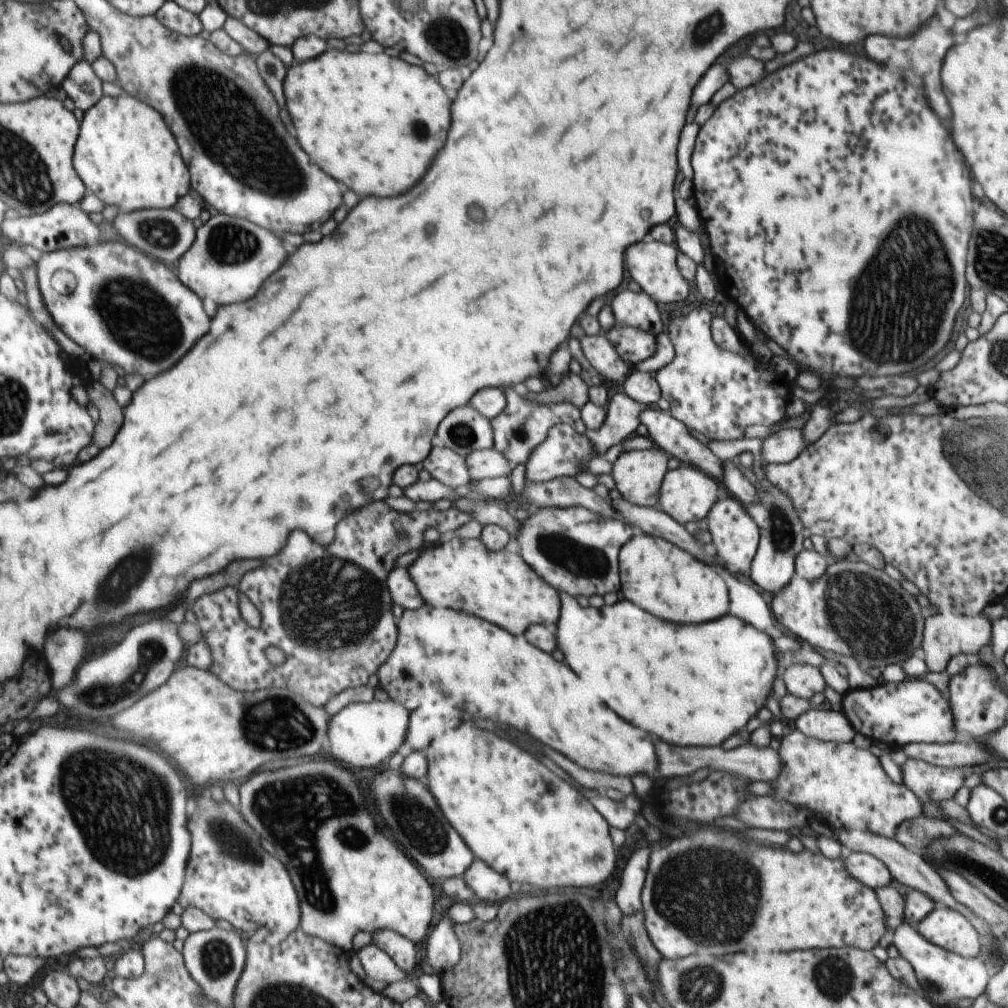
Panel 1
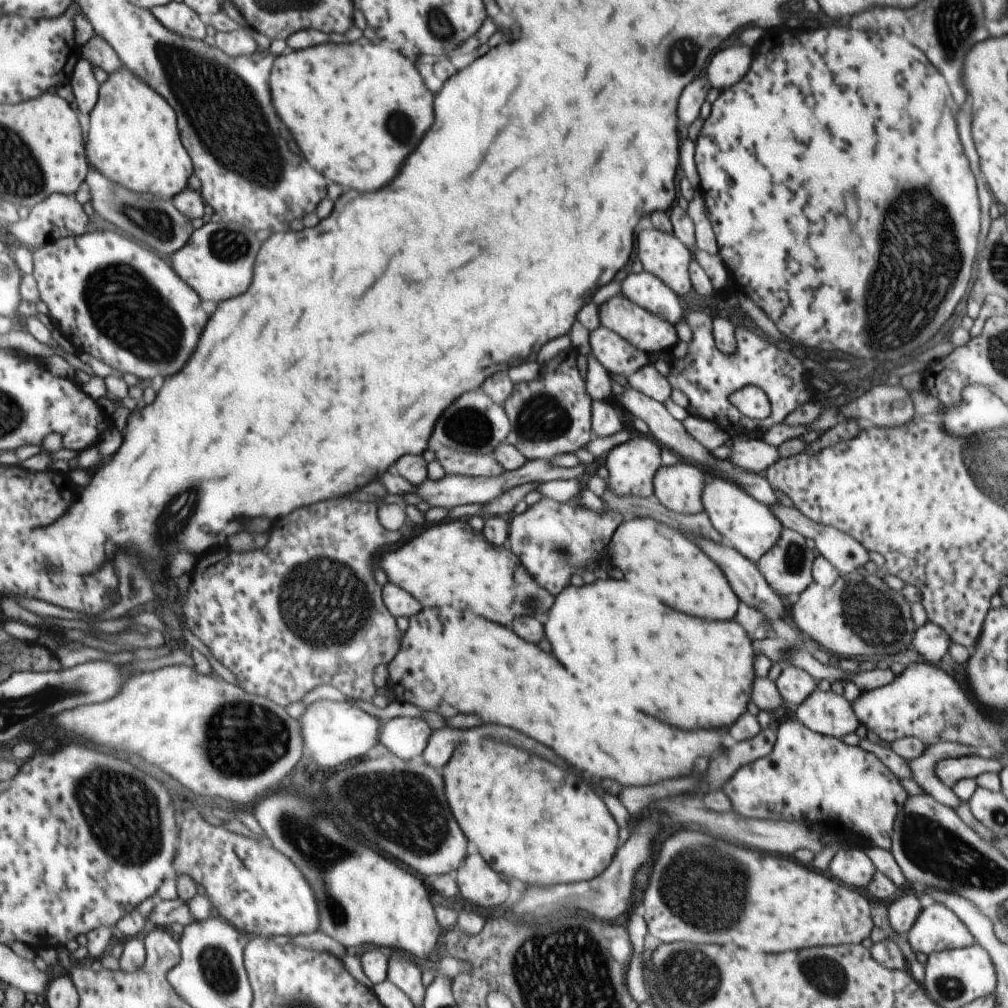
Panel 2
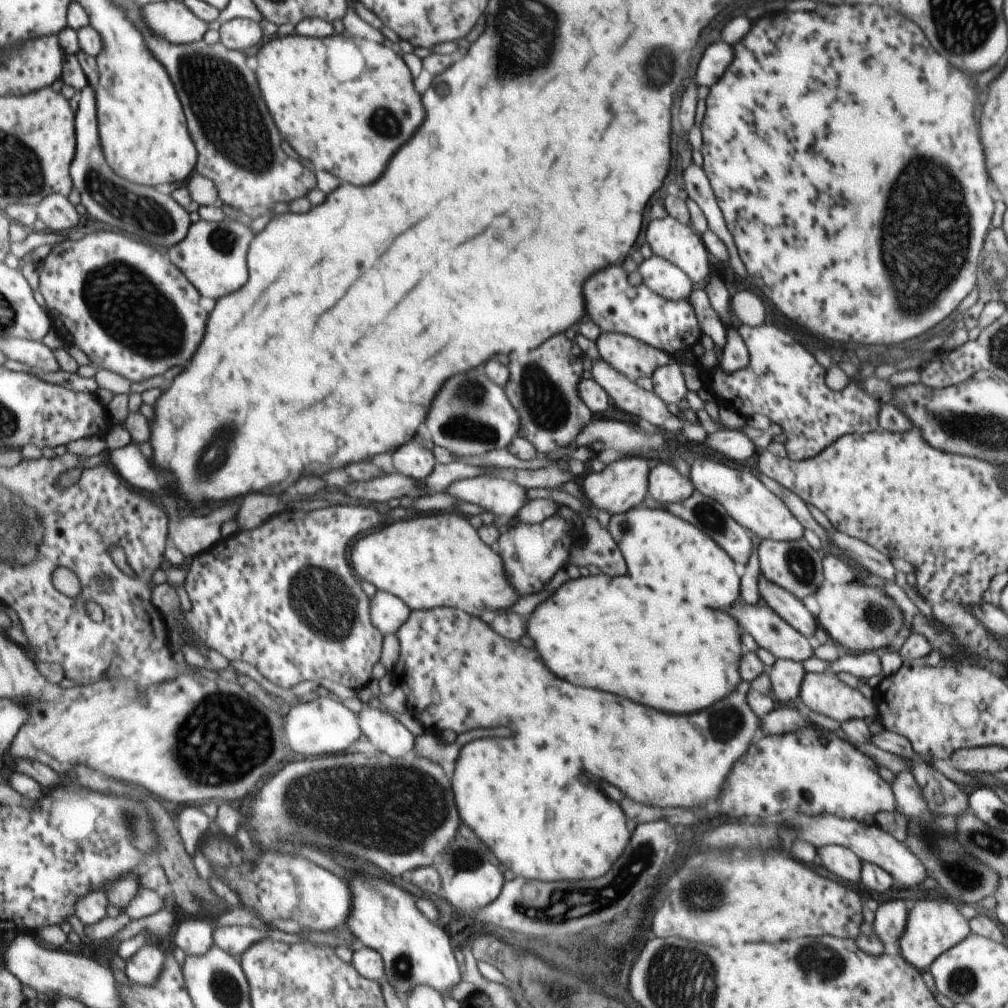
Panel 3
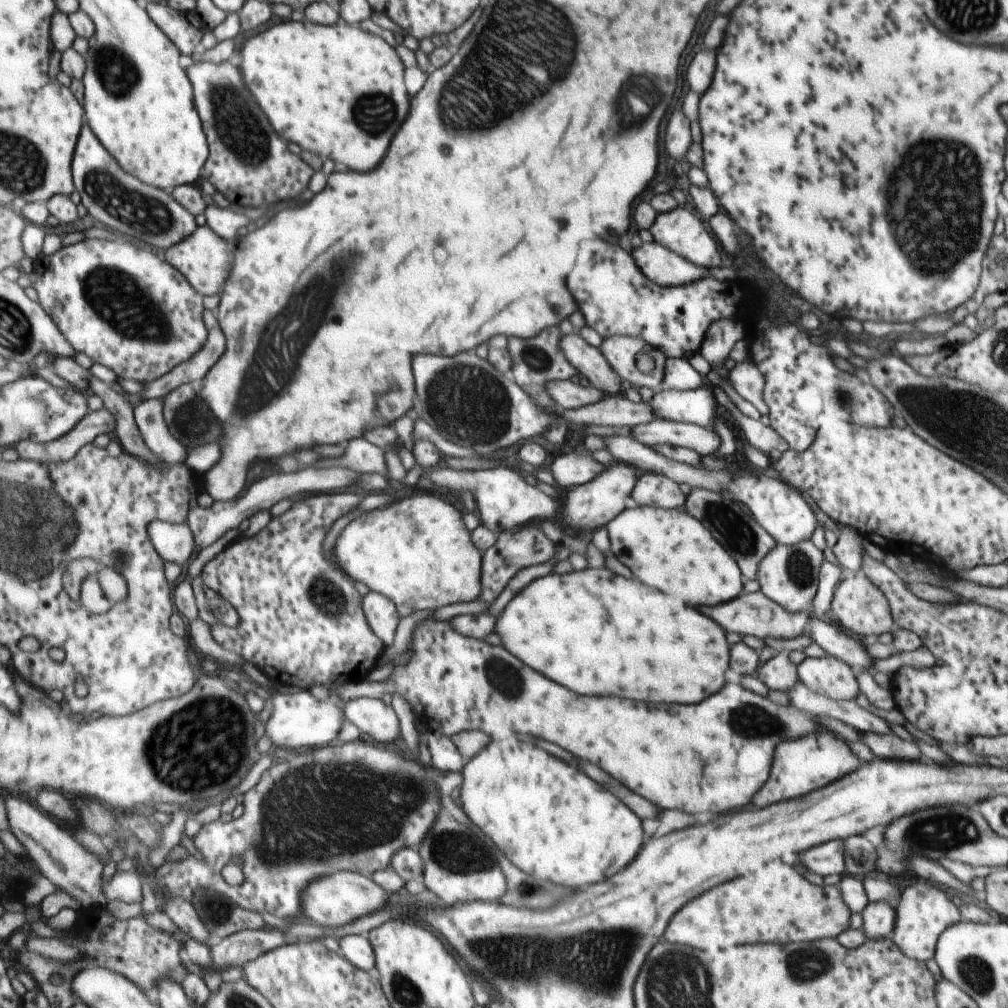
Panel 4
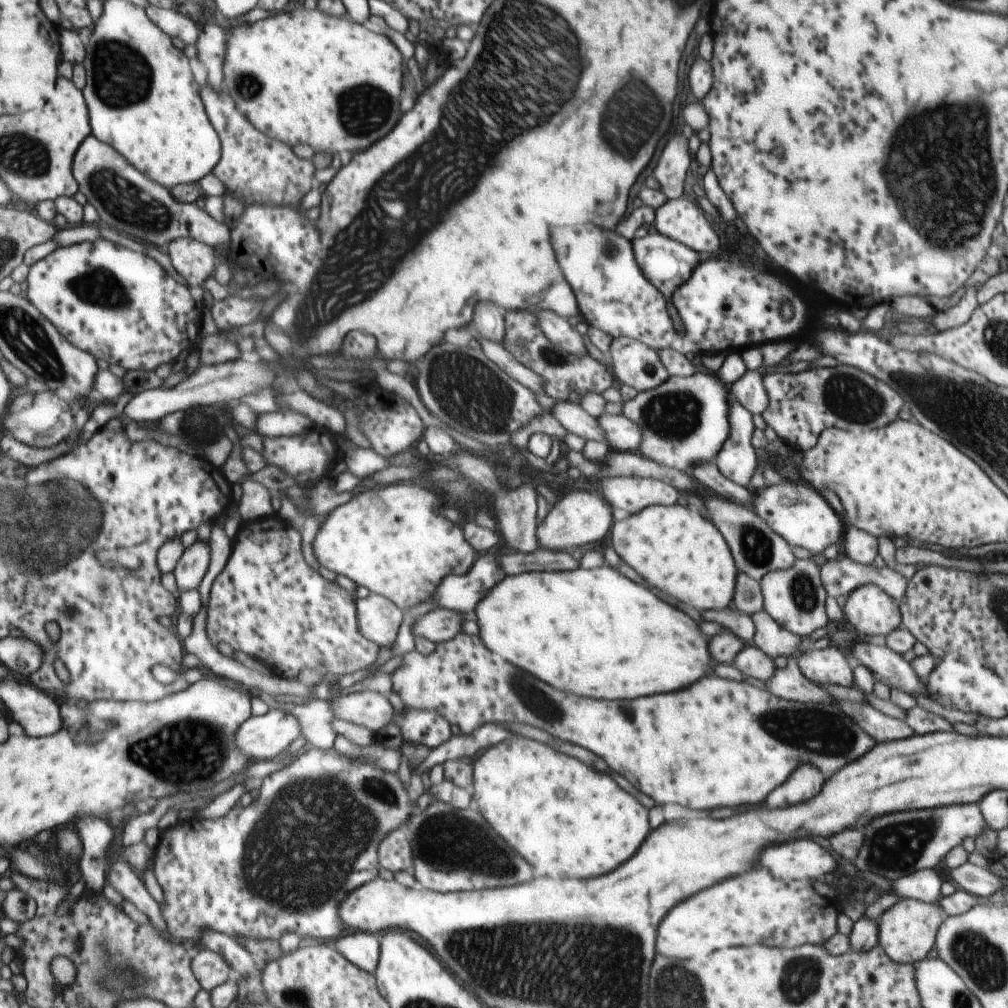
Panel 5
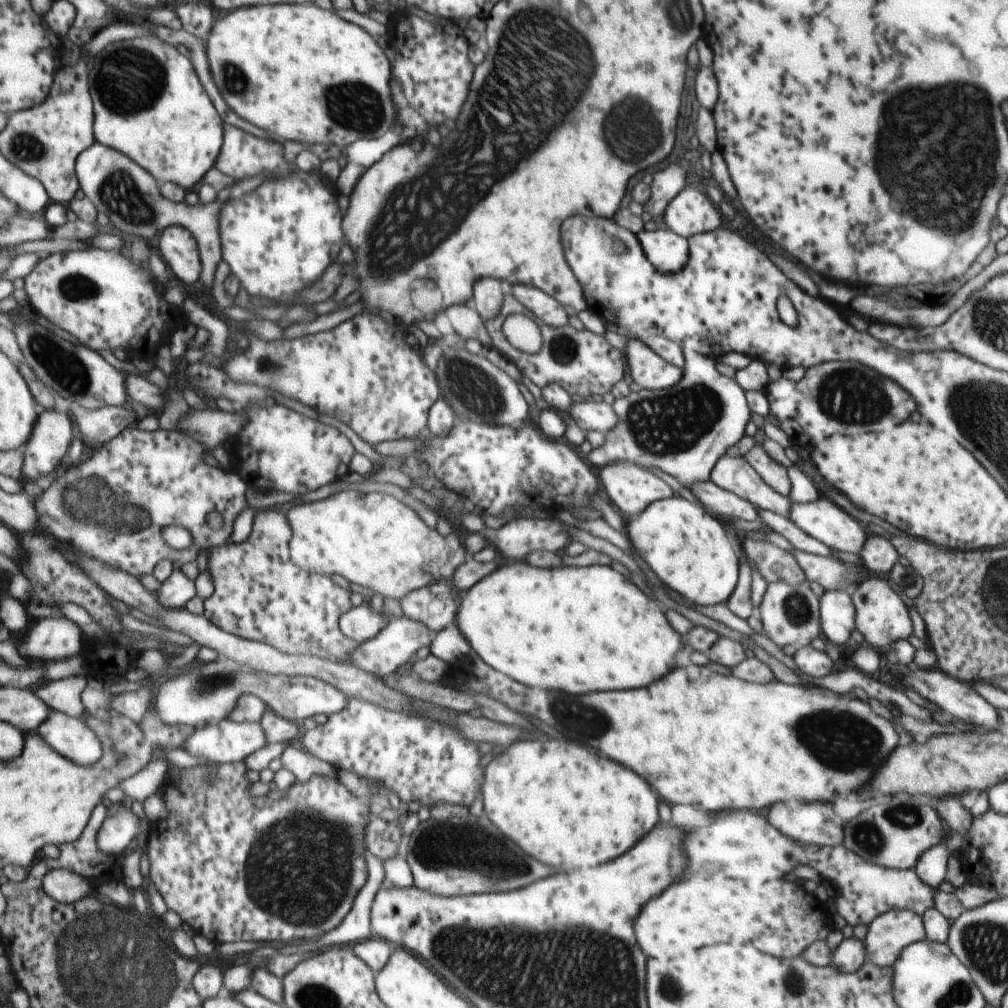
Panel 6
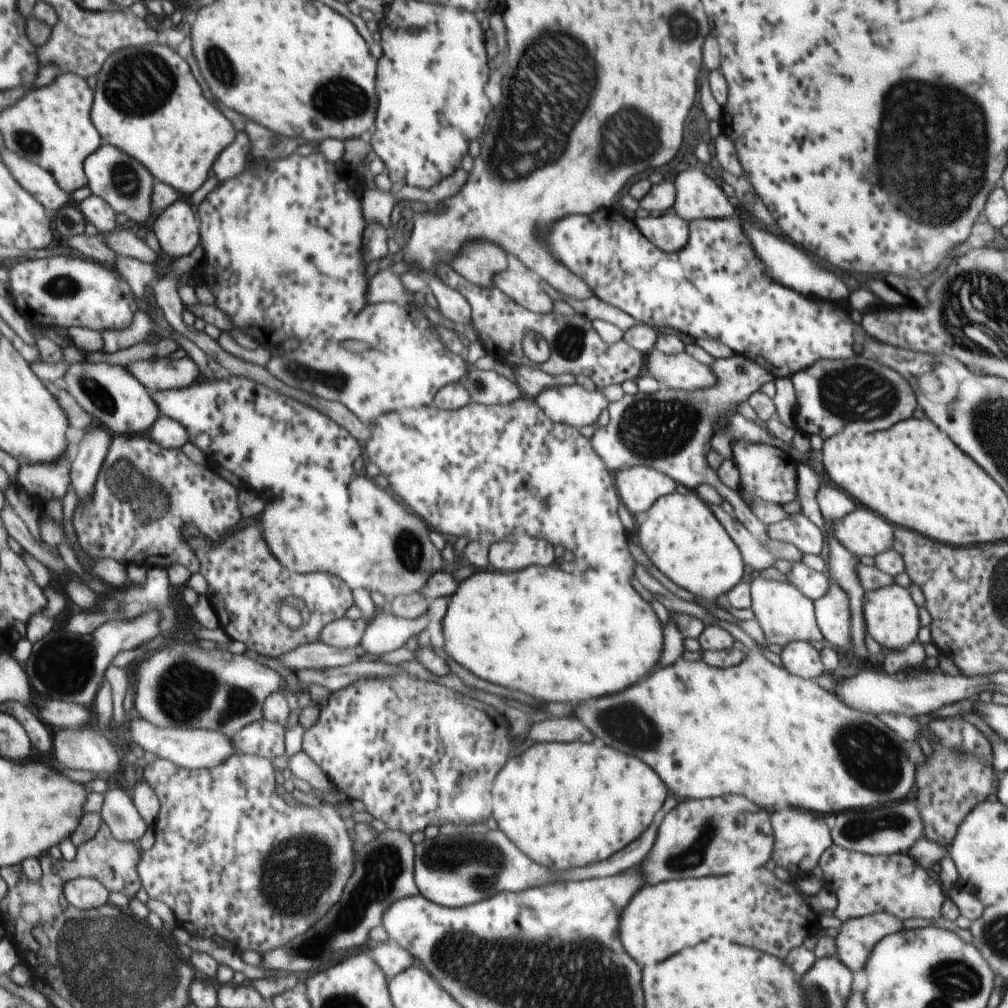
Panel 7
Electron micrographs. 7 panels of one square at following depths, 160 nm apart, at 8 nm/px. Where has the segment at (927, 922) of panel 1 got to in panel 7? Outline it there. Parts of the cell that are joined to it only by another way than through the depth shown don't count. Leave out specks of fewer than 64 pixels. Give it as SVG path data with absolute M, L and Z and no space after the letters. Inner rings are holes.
M886 912L846 920L834 938L837 946L835 956L851 972L861 970L874 946L884 936L903 929L901 922Z

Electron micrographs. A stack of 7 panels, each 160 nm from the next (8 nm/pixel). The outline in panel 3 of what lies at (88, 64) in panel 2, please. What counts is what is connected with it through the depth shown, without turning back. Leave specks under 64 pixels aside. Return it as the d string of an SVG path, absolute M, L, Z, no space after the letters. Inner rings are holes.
M87 85L78 94L79 101L76 110L78 151L70 173L87 213L110 226L139 236L139 239L153 246L165 246L169 249L181 243L193 226L189 218L190 212L187 212L187 209L183 208L183 205L180 205L171 194L163 194L158 192L157 188L128 181L111 168L107 162L99 132L96 90L91 85Z

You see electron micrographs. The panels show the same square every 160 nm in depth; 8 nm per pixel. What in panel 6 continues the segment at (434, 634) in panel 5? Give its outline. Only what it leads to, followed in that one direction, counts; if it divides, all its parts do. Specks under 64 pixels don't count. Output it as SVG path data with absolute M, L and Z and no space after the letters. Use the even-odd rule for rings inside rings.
M399 617L389 621L372 639L358 644L358 648L352 652L348 665L355 665L361 670L373 673L378 677L387 677L394 671L401 670L401 666L411 658L417 648L430 646L432 636L429 629L418 620Z

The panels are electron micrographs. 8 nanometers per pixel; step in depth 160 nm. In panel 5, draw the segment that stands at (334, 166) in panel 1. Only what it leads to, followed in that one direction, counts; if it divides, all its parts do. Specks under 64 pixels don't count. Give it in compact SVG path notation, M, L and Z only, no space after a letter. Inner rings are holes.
M294 7L291 11L233 28L224 74L225 89L235 99L239 110L267 136L292 147L304 144L312 146L316 152L332 155L365 151L399 120L401 56L393 43L379 32L363 28L355 21L349 22L347 16L336 17L319 8Z

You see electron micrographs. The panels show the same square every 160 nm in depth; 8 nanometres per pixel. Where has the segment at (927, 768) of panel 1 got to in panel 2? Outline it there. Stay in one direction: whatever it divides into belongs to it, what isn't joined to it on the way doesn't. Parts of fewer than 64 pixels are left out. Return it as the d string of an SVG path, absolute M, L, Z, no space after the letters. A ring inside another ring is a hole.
M974 754L971 757L958 757L938 761L933 768L937 781L951 789L959 780L975 779L984 773L999 773L1000 765L995 759L979 758Z

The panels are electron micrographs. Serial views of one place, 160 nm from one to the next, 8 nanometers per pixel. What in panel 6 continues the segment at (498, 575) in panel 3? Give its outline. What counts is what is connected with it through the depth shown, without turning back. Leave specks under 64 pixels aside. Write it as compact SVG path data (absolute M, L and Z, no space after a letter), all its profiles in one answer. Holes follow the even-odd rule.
M344 489L323 502L295 506L285 513L285 517L292 524L294 532L290 540L290 555L296 565L310 573L339 574L346 578L345 582L379 593L385 599L398 600L411 591L449 579L465 563L465 552L452 531L441 536L437 530L423 524L423 520L411 508L395 500L392 495L381 492L361 493Z

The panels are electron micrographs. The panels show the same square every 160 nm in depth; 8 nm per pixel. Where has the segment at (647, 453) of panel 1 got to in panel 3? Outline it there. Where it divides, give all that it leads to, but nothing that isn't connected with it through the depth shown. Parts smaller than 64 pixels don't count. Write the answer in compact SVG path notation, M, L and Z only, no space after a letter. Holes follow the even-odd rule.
M625 455L605 465L600 472L592 471L583 475L578 483L589 505L606 510L609 515L627 512L639 505L647 492L647 459L645 455Z

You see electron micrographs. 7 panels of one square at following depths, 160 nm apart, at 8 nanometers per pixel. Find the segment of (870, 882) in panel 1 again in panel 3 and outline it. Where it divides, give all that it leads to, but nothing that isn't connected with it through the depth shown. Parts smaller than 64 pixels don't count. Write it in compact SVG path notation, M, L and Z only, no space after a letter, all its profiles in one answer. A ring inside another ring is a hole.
M825 845L817 850L817 854L829 874L843 882L859 882L861 861L851 850L839 845Z

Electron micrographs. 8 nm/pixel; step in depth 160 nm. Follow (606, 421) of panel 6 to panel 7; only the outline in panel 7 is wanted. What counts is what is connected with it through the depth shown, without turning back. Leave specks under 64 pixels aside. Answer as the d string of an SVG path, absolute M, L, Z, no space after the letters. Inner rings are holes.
M583 382L544 390L533 400L551 422L569 425L577 430L596 422L597 416L608 404L600 392Z

